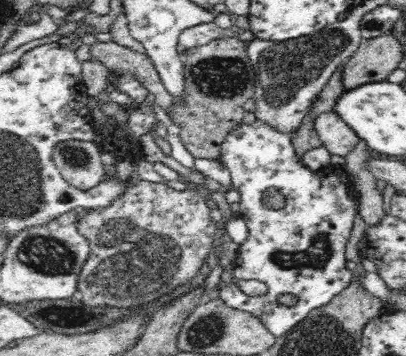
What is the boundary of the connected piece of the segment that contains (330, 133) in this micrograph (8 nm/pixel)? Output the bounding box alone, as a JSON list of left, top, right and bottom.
[313,110,360,157]

